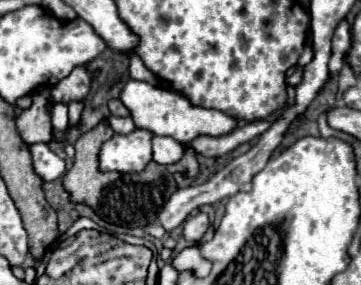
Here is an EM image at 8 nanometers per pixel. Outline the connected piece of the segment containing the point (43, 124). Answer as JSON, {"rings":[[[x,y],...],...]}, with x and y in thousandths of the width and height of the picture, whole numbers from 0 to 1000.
{"rings":[[[111,305],[111,319],[89,333],[89,375],[72,382],[44,418],[50,467],[78,516],[89,516],[94,502],[144,495],[144,439],[139,439],[139,404],[127,389],[127,340],[133,340],[133,312]]]}

